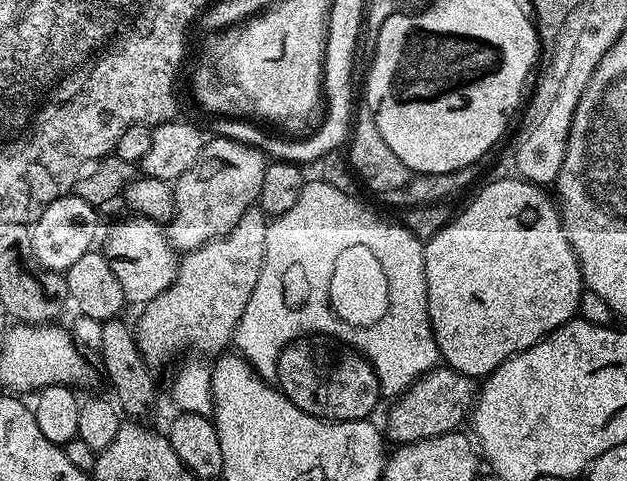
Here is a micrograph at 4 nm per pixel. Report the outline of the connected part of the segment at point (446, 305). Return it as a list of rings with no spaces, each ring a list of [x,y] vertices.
[[[518,176],[511,178],[499,178],[491,182],[475,200],[448,226],[443,226],[431,239],[426,239],[423,247],[423,259],[425,260],[425,284],[427,285],[427,307],[431,317],[431,335],[437,340],[439,357],[450,369],[456,370],[472,380],[482,380],[488,374],[492,374],[505,360],[509,360],[514,354],[520,354],[529,349],[541,339],[552,334],[557,328],[561,328],[566,322],[576,317],[579,309],[579,298],[583,295],[583,277],[579,271],[579,261],[573,252],[573,248],[567,239],[567,233],[563,230],[563,219],[554,201],[547,202],[547,190],[535,185],[534,182],[525,182]]]

